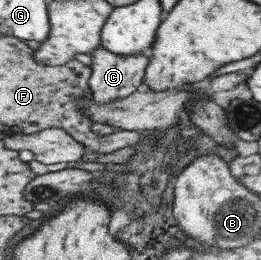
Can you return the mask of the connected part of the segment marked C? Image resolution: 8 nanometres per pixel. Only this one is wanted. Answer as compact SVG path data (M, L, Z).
M97 46L91 54L88 87L95 104L107 104L125 98L142 88L142 76L147 66L147 54L115 56Z

